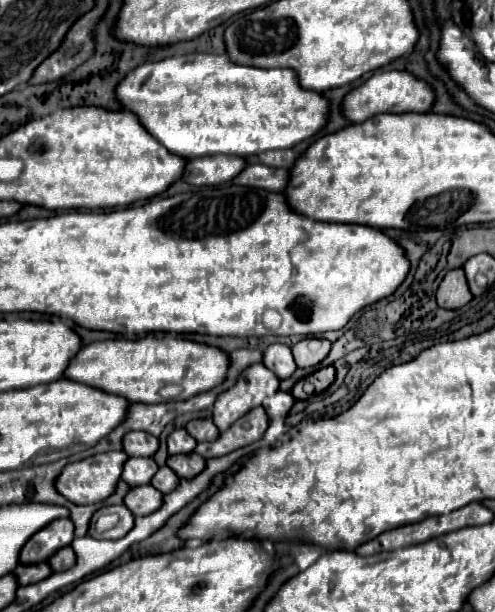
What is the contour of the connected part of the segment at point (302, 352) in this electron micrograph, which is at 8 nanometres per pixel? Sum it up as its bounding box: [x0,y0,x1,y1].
[292,337,332,367]

